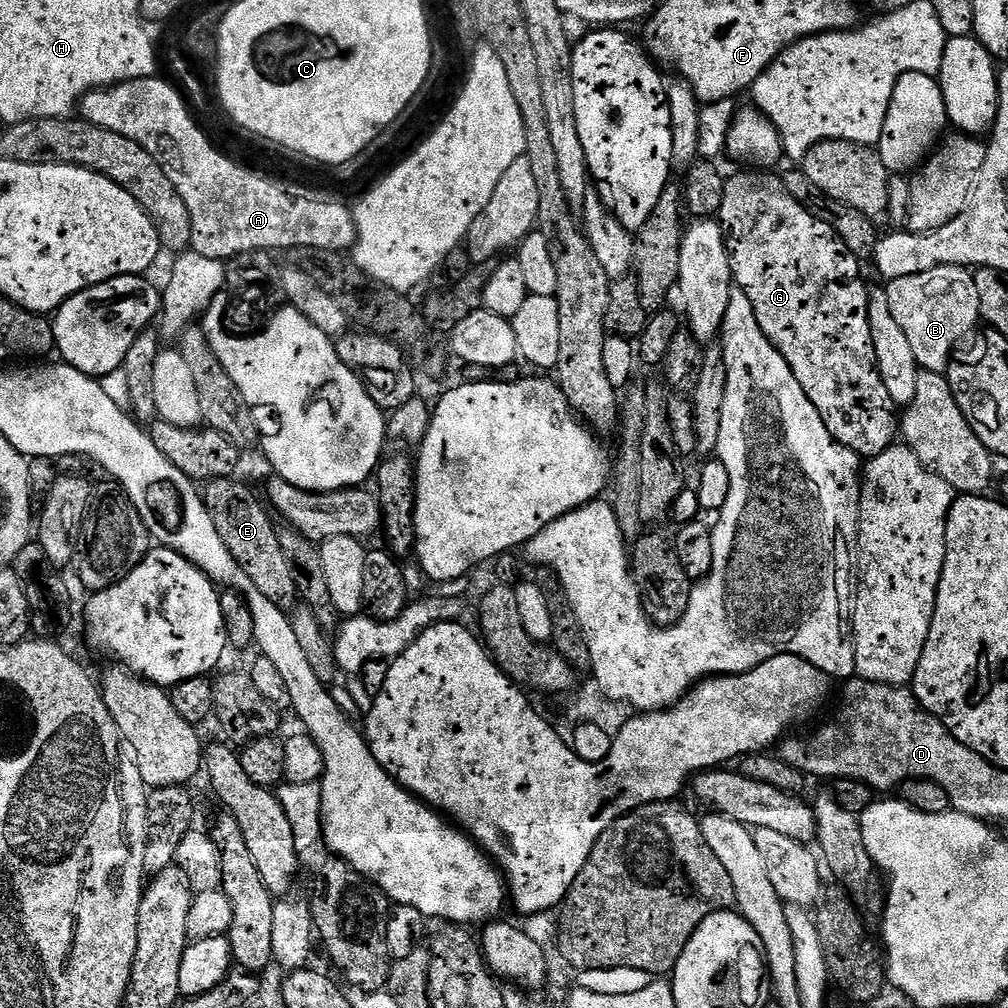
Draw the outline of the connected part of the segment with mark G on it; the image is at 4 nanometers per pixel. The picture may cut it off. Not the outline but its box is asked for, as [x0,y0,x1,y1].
[718,170,898,458]

